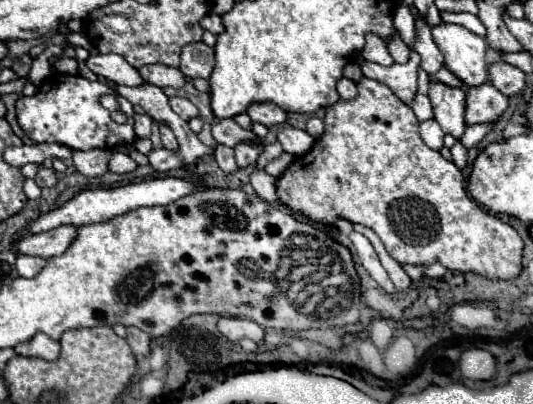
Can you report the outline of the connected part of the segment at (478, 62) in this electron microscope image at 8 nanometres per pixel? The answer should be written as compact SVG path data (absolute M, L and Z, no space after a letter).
M440 24L432 30L432 36L444 54L446 68L452 70L464 84L480 86L488 80L484 38L456 24Z

